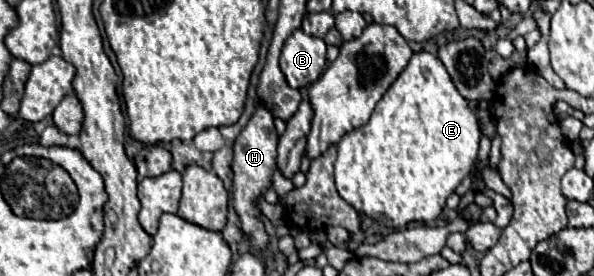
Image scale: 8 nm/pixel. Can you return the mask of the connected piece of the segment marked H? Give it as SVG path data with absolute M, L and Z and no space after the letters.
M264 104L256 106L256 114L250 118L246 128L240 132L234 144L234 162L232 162L232 172L234 172L234 204L236 212L242 220L242 230L244 234L250 236L252 244L256 250L266 248L268 236L264 232L262 222L258 220L260 210L258 210L258 196L266 192L266 188L272 184L272 172L276 168L276 144L278 144L278 134L274 128L274 116Z

